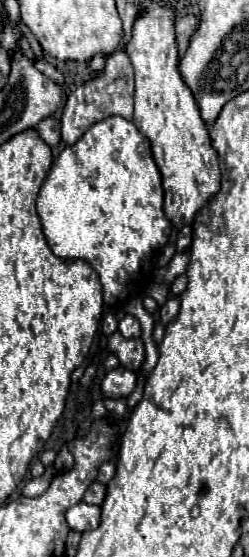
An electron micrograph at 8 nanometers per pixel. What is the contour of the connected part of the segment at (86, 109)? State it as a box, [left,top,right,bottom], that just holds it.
[59,51,135,145]

